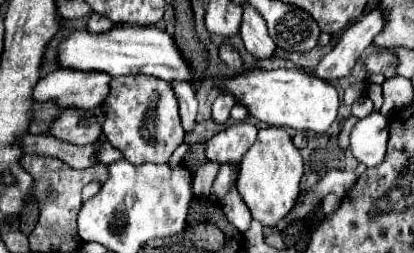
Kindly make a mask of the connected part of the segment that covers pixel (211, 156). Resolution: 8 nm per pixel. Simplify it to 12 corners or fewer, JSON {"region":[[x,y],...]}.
{"region":[[232,124],[206,142],[210,162],[240,162],[256,140],[252,124]]}

